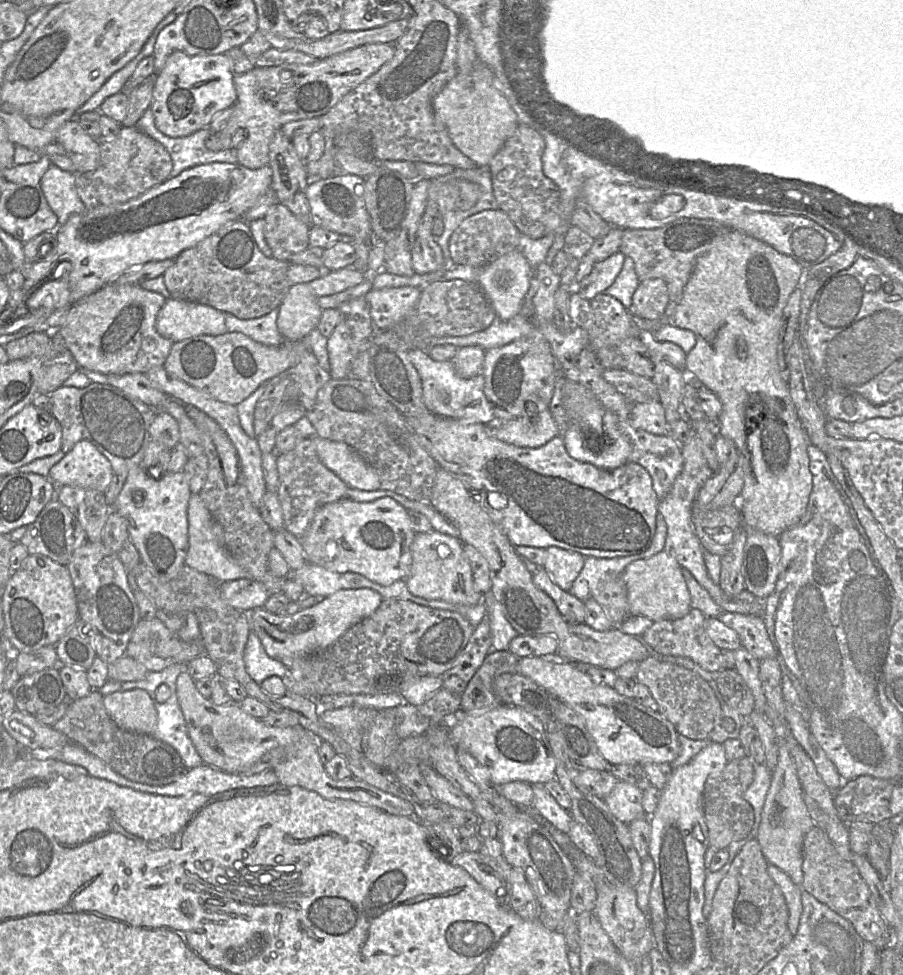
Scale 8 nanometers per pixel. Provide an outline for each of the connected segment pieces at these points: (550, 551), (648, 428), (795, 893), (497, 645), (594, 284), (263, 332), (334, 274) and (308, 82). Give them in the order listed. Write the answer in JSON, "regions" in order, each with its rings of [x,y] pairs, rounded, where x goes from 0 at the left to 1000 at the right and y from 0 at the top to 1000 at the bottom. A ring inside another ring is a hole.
{"regions":[[[[617,561],[604,563],[600,583],[622,605],[630,607],[636,595],[646,583],[649,571]]],[[[730,411],[700,414],[698,435],[724,446],[742,447],[735,418]]],[[[850,885],[849,893],[869,921],[874,935],[873,952],[879,961],[883,957],[889,933],[887,924],[888,910],[878,906],[876,901],[858,887]]],[[[543,605],[535,609],[534,619],[544,644],[544,668],[561,668],[565,657],[574,651],[573,648],[559,635]]],[[[684,257],[672,266],[659,270],[654,279],[638,292],[637,298],[652,309],[669,299],[681,288],[691,265],[691,261]]],[[[306,315],[297,322],[281,327],[266,327],[249,321],[251,341],[266,341],[295,355],[310,355],[317,348],[307,335],[309,318],[309,315]]],[[[391,273],[372,278],[354,277],[357,278],[357,283],[341,290],[351,305],[379,299],[401,290],[405,286],[404,281],[394,277]]],[[[435,44],[406,45],[346,66],[312,66],[306,69],[286,69],[259,77],[262,104],[251,127],[238,136],[247,148],[246,154],[256,151],[264,131],[275,134],[275,141],[264,151],[264,167],[277,173],[298,169],[298,150],[303,136],[323,124],[352,121],[361,117],[374,104],[415,76],[439,53]]]]}

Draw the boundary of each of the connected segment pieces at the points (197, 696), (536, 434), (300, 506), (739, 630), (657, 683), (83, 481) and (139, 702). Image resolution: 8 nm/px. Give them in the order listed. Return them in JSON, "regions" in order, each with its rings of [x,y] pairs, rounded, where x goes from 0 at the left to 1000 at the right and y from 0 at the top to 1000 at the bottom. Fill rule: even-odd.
{"regions":[[[[203,687],[195,698],[195,712],[203,731],[208,754],[223,776],[225,784],[254,794],[269,794],[301,768],[313,766],[318,770],[318,779],[306,785],[301,791],[308,803],[316,806],[332,806],[348,811],[359,819],[381,819],[419,829],[430,835],[457,838],[457,827],[450,821],[425,812],[390,796],[381,800],[368,799],[359,789],[352,775],[352,759],[331,744],[322,746],[296,745],[289,738],[270,730],[261,721],[237,722],[233,716],[223,713],[206,687]],[[268,742],[271,751],[276,752],[276,761],[264,757],[264,745]]],[[[584,412],[581,417],[585,427],[542,435],[543,445],[557,453],[584,459],[600,457],[619,446],[619,437],[608,416],[596,422],[591,412]]],[[[336,449],[324,462],[307,466],[306,475],[309,486],[308,511],[315,542],[333,553],[351,523],[359,518],[383,512],[388,501],[354,473],[346,449]]],[[[801,628],[795,635],[817,650],[822,664],[841,679],[859,675],[859,667],[852,655],[844,631]]],[[[718,673],[708,679],[703,697],[719,707],[729,722],[729,730],[745,743],[751,753],[766,759],[785,757],[785,753],[797,735],[797,722],[788,706],[772,690],[748,681],[730,678],[723,673]]],[[[89,452],[54,483],[53,490],[66,498],[116,505],[125,491],[120,471],[100,453]]],[[[161,708],[126,710],[115,714],[114,719],[118,731],[133,748],[153,753],[169,752],[174,729]]]]}

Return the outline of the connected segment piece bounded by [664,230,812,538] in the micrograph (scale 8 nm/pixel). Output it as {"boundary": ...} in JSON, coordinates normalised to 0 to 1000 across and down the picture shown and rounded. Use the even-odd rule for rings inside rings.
{"boundary":[[[811,236],[805,243],[791,249],[784,258],[771,267],[753,309],[750,312],[740,312],[735,320],[735,323],[739,323],[739,332],[765,339],[770,344],[770,354],[760,363],[757,381],[763,387],[787,400],[796,408],[800,414],[800,421],[795,428],[798,435],[797,446],[810,451],[822,467],[823,501],[818,509],[818,521],[823,539],[825,543],[835,543],[860,552],[870,543],[886,534],[893,523],[899,501],[899,488],[896,483],[894,466],[894,458],[897,455],[896,450],[883,426],[874,403],[873,393],[865,387],[860,373],[862,348],[867,316],[874,303],[884,294],[884,287],[887,281],[888,275],[875,264],[860,258],[844,247],[822,238]]]}

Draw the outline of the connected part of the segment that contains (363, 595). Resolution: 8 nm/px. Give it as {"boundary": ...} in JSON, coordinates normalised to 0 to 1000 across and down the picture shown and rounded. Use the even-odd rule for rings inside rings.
{"boundary":[[[384,604],[360,612],[350,621],[322,632],[308,632],[293,624],[283,624],[274,629],[277,646],[285,650],[297,673],[320,685],[328,676],[368,662],[388,643],[412,631],[423,615],[421,609],[412,604]]]}

